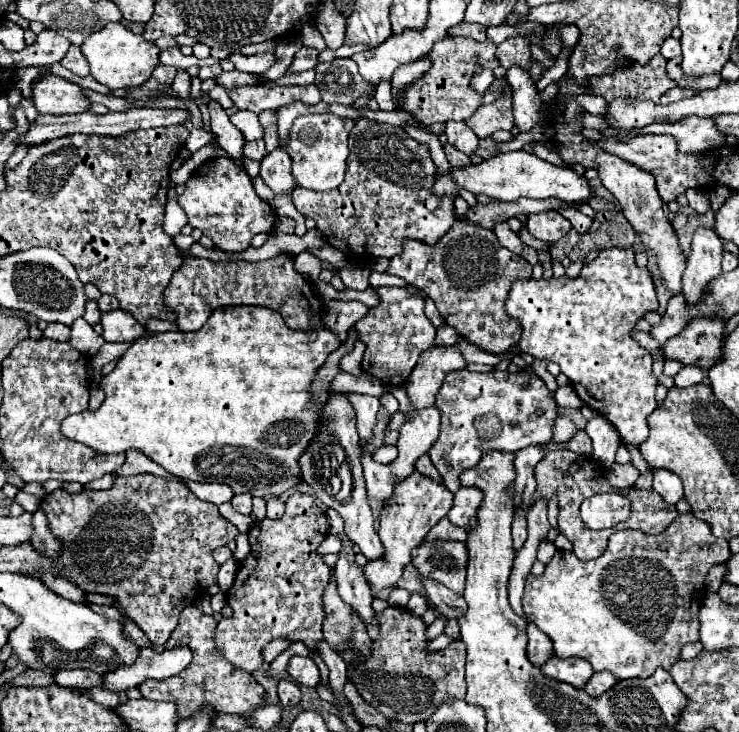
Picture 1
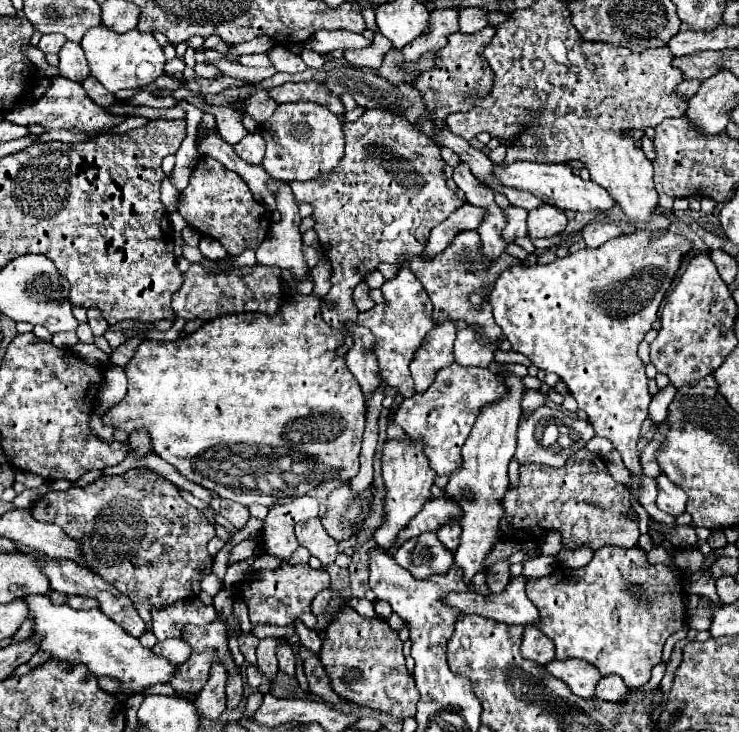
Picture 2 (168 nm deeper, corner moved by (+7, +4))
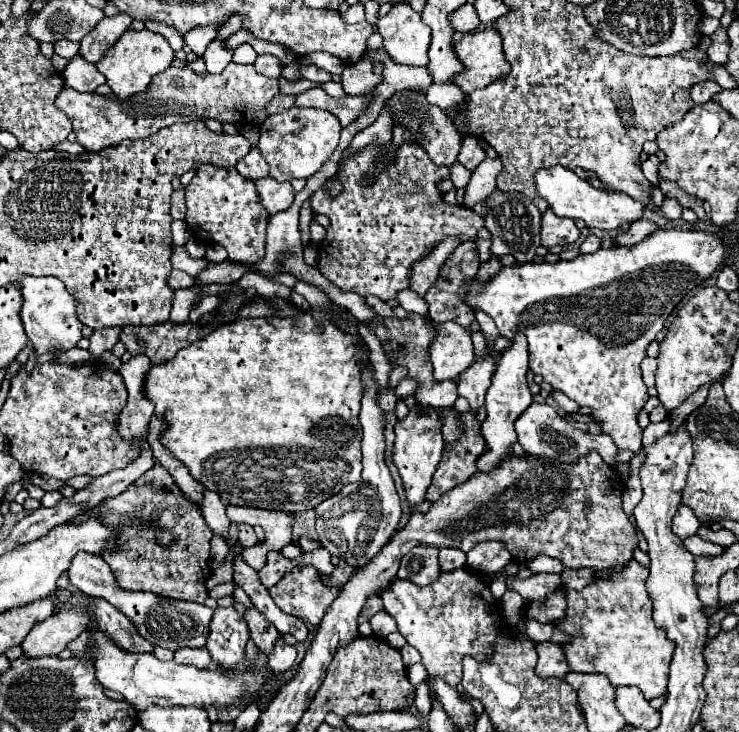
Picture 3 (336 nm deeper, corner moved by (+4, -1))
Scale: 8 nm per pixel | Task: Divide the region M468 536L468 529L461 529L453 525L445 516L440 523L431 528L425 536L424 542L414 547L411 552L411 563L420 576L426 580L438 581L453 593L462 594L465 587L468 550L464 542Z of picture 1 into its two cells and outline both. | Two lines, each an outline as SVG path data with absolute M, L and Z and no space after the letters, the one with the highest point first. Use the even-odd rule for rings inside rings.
M445 516L441 519L440 523L431 528L429 534L425 536L424 542L429 541L466 541L466 536L468 536L468 529L461 529L453 525L451 521Z
M422 542L412 549L411 563L422 578L438 581L453 593L463 593L468 563L468 550L464 542Z

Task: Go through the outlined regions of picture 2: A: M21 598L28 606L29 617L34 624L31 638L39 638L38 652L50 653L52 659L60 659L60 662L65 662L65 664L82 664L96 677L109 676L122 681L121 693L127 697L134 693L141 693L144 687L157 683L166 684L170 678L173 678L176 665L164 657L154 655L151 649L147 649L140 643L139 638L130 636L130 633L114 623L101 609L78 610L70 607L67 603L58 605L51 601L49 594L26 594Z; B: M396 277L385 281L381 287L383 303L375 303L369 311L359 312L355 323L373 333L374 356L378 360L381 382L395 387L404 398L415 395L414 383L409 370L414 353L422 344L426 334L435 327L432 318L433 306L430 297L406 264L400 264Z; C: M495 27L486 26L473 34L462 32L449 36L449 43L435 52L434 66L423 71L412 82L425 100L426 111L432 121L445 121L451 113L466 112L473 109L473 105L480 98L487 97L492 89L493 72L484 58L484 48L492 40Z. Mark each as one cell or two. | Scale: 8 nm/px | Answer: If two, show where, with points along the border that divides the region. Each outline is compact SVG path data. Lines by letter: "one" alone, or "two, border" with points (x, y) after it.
A: one
B: one
C: one

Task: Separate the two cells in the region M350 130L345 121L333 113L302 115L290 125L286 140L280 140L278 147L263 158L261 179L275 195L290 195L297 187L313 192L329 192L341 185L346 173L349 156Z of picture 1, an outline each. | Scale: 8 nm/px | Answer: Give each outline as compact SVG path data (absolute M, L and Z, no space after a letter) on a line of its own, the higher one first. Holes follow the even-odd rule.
M333 113L320 115L302 115L290 125L286 140L280 140L278 146L285 150L292 161L292 175L298 187L313 192L329 192L341 185L346 173L346 161L349 156L350 130L345 121Z
M280 146L273 152L268 152L263 158L260 176L276 196L281 194L292 196L293 191L298 187L292 175L292 161Z

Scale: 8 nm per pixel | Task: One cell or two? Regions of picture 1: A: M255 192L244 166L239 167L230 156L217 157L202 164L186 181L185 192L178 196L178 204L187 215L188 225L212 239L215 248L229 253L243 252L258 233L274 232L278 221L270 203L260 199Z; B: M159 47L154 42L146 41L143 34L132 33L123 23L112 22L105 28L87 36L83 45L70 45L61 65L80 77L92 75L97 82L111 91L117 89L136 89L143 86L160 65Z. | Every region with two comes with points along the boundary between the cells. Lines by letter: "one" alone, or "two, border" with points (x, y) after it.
A: one
B: two, border (80, 45), (80, 49), (89, 65), (90, 73)

